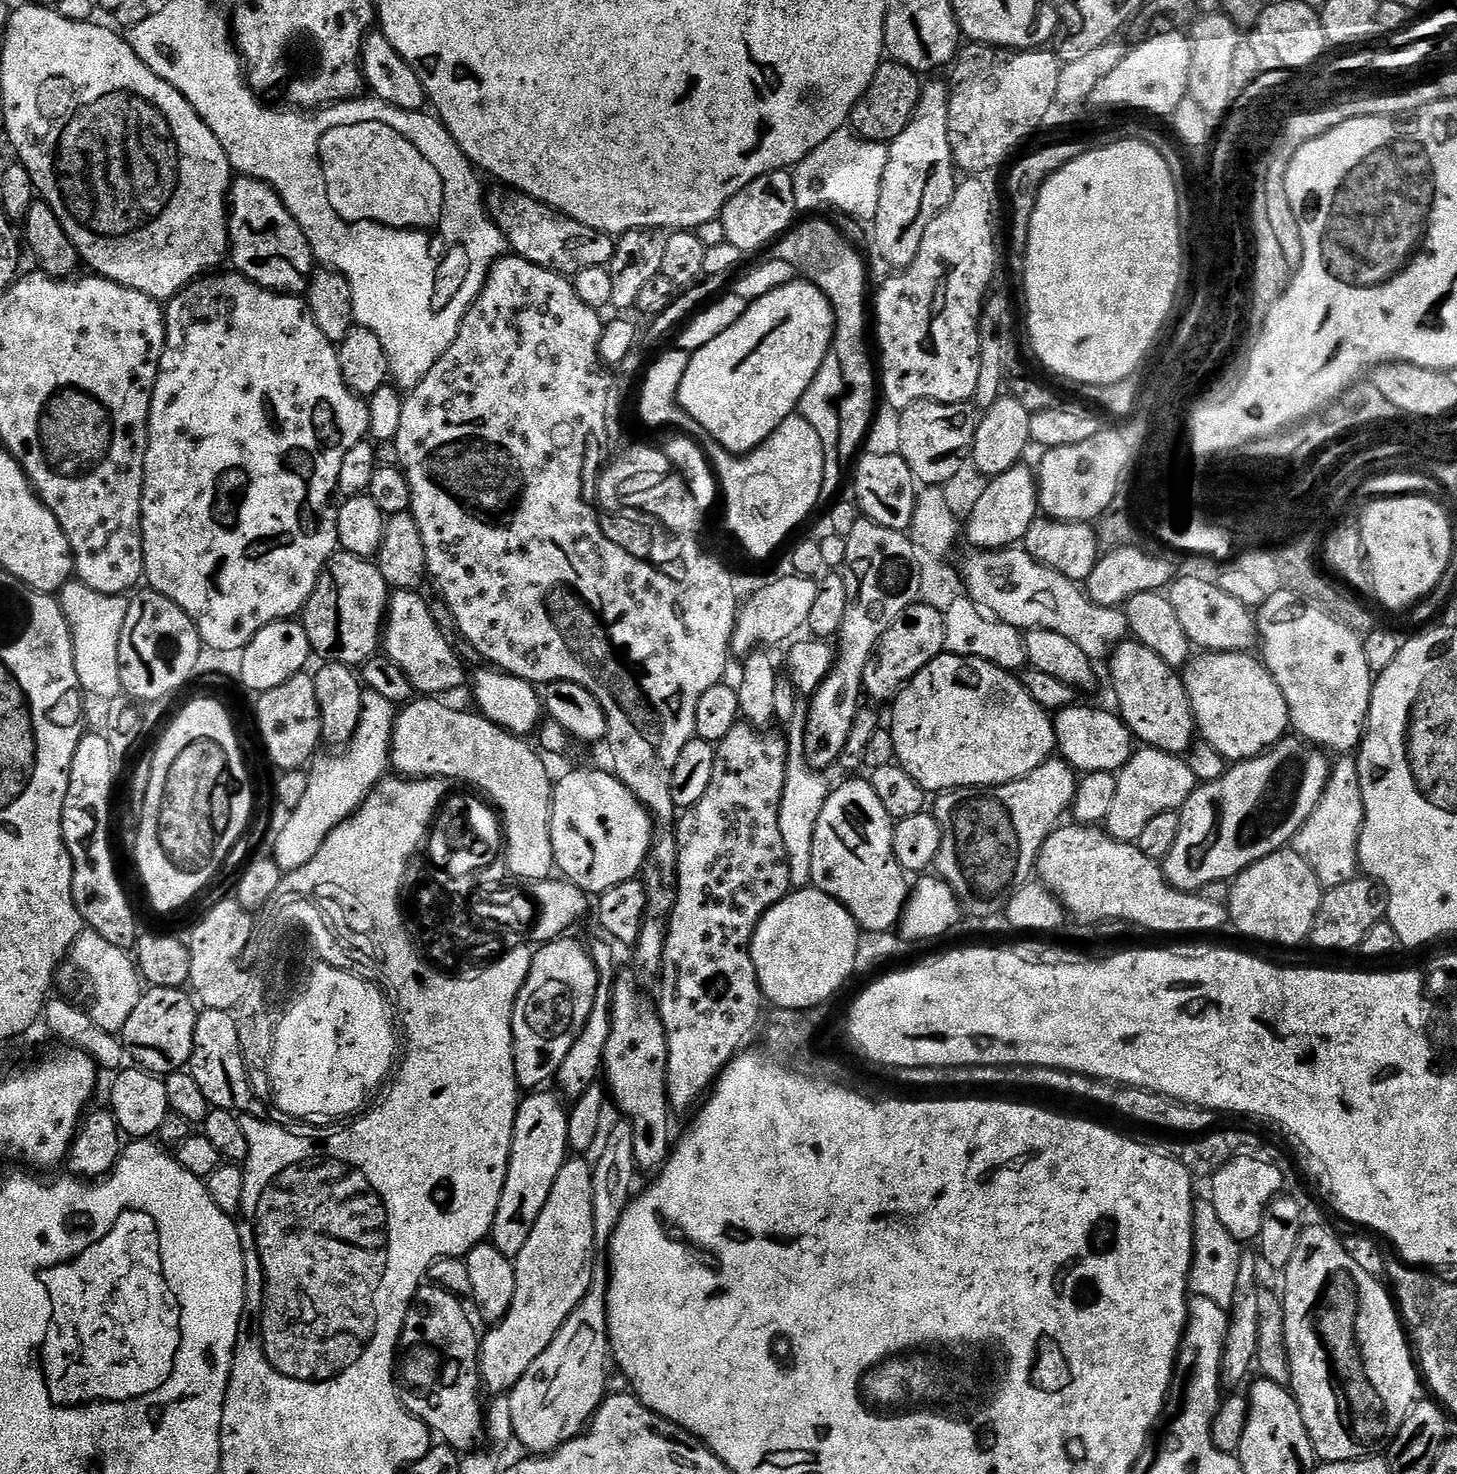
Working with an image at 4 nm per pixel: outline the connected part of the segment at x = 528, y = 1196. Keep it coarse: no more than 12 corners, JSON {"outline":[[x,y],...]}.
{"outline":[[555,1091],[516,1109],[490,1237],[514,1258],[570,1156]]}

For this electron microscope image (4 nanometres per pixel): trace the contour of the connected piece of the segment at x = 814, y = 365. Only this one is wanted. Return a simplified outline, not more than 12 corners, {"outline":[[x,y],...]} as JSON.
{"outline":[[795,278],[689,355],[676,400],[728,452],[797,411],[830,353]]}

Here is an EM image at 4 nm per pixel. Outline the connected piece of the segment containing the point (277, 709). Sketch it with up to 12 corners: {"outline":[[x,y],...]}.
{"outline":[[315,679],[259,693],[256,728],[273,766],[303,769],[322,744]]}

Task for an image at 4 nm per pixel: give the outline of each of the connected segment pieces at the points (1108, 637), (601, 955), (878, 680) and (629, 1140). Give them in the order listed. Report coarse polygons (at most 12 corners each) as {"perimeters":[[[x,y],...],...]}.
{"perimeters":[[[1023,547],[976,550],[964,591],[989,617],[1054,630],[1092,661],[1129,635],[1120,608]],[[606,945],[590,951],[600,985],[590,1018],[554,1077],[572,1102],[597,1083],[612,1025],[618,968]],[[917,602],[886,630],[863,691],[891,702],[945,651],[944,614]],[[618,1120],[591,1176],[590,1290],[508,1394],[535,1455],[581,1435],[607,1393],[607,1255],[638,1175]]]}

